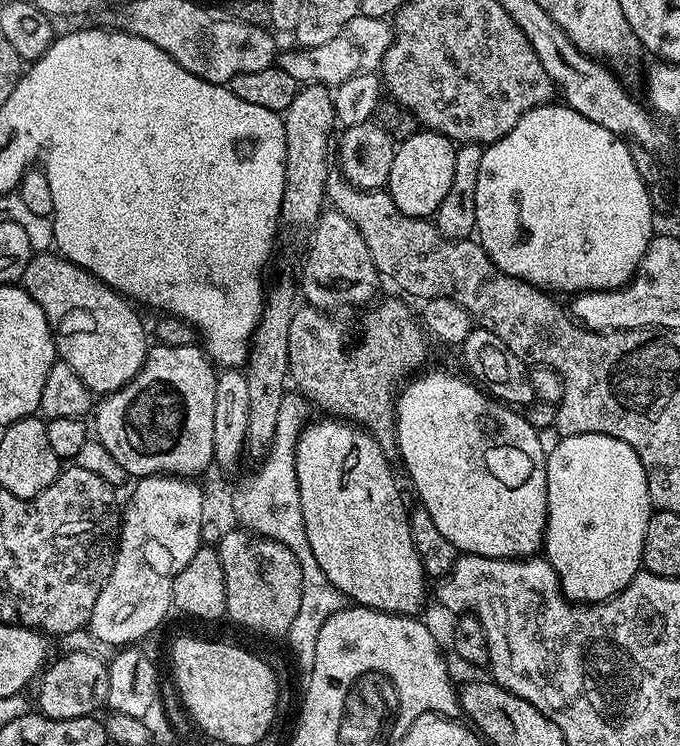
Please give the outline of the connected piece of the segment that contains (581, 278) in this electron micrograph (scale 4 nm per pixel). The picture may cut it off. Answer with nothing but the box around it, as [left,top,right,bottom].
[474,102,654,293]

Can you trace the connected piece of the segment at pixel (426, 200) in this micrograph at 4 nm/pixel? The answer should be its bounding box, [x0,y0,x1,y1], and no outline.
[386,130,456,217]

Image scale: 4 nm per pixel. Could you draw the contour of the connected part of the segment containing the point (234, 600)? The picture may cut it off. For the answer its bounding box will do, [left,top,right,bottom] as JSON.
[218,531,302,638]

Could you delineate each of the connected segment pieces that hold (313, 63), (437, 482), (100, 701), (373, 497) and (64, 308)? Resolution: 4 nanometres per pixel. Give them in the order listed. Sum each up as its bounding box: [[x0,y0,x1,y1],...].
[[278,16,394,86],[396,372,548,560],[34,652,107,720],[296,418,426,616],[22,252,150,394]]

